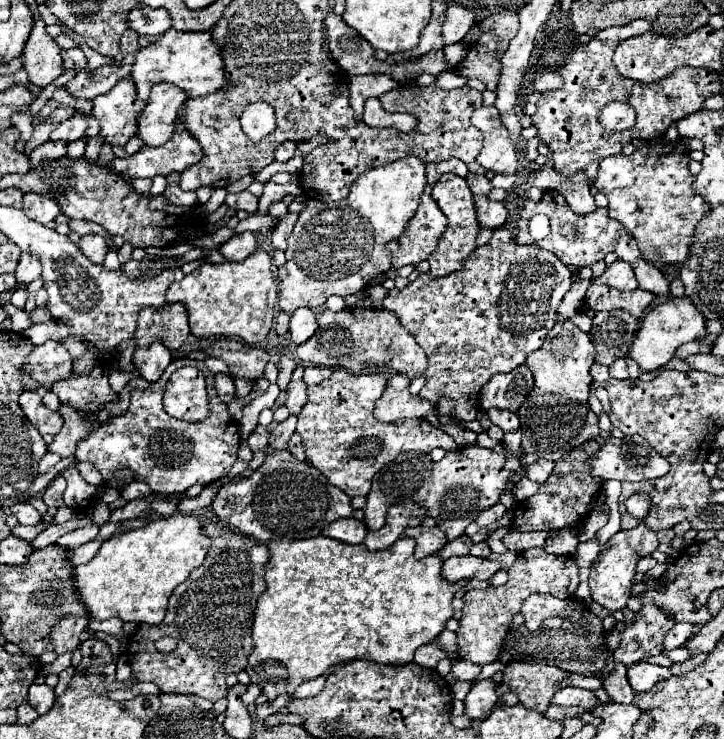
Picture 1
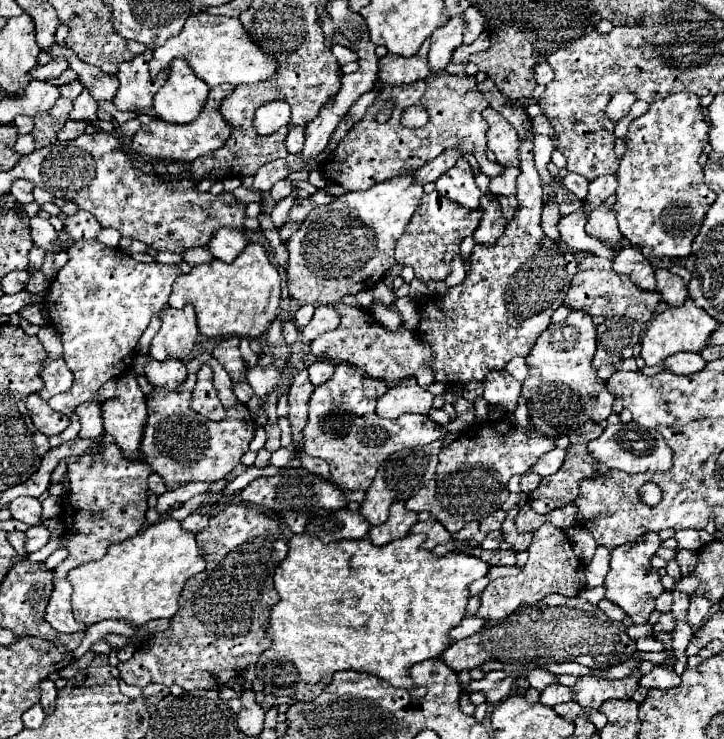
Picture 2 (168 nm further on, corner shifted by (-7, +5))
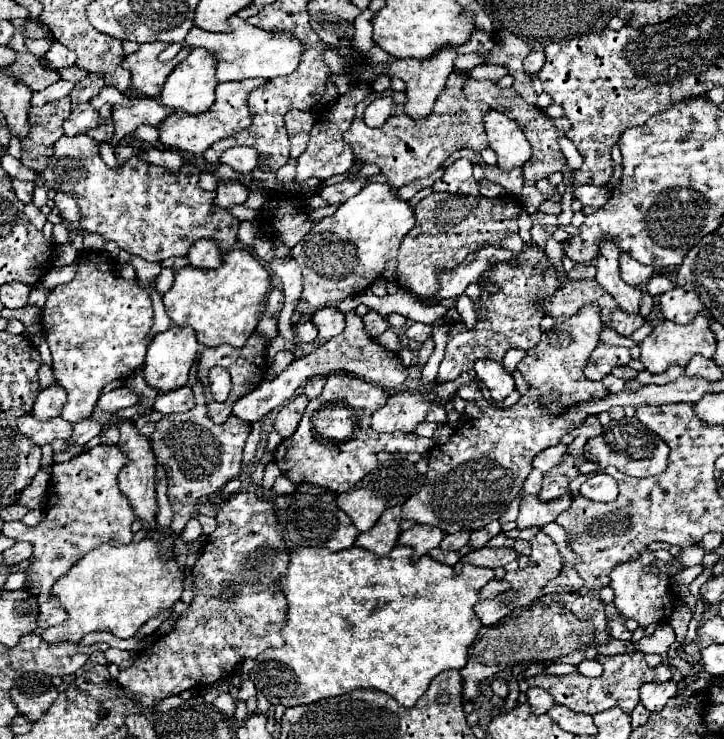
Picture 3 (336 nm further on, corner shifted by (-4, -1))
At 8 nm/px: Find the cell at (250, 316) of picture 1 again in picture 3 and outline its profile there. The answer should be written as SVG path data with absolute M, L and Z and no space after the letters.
M235 248L223 254L223 266L199 270L185 266L175 272L175 284L163 296L167 316L175 326L191 326L203 346L243 346L255 332L267 306L271 278L267 268L247 250Z

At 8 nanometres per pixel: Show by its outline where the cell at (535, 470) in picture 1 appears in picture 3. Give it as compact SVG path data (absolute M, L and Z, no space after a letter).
M561 442L555 444L555 446L551 446L551 448L545 448L545 450L541 450L541 452L533 458L533 466L545 474L545 472L549 472L553 466L559 464L559 460L561 460L563 454L565 454L565 450L567 450L567 446L561 444Z

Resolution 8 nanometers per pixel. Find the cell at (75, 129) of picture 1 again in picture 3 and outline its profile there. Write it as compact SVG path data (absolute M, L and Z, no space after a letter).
M89 74L85 76L79 84L75 84L75 88L71 90L71 100L73 100L73 106L79 106L83 102L89 102L99 90L101 86L105 84L103 80L103 74Z

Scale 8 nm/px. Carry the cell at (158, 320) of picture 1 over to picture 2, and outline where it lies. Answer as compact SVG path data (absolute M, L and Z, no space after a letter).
M166 306L160 314L160 320L162 320L162 326L152 338L150 356L154 360L166 360L166 358L184 360L194 348L194 342L198 338L194 308L184 306L176 310Z

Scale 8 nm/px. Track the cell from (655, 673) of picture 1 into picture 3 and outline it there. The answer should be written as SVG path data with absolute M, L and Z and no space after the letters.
M661 682L661 684L643 684L641 686L641 704L649 712L661 712L667 702L677 694L677 684L675 682Z

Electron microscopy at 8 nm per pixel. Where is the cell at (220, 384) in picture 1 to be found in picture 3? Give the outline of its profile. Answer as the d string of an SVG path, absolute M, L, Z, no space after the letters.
M347 312L345 314L345 330L331 338L329 342L321 344L319 348L315 348L311 354L295 360L281 376L267 380L263 384L259 384L259 388L255 388L255 392L249 392L247 396L243 396L239 402L235 402L233 406L233 416L245 420L245 422L257 422L261 420L265 414L269 414L273 408L281 406L285 400L293 398L297 394L297 388L303 386L309 378L315 376L329 376L333 372L349 372L357 378L363 378L367 382L373 382L385 390L395 390L397 386L401 386L407 378L407 370L403 368L399 356L395 352L385 350L381 344L377 344L373 338L367 336L361 316L357 316L355 312Z

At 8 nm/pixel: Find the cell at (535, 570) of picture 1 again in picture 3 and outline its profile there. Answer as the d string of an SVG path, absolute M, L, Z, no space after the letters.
M539 530L535 538L531 540L531 556L529 564L517 572L507 572L503 580L507 580L513 588L509 594L515 594L517 598L509 604L513 606L527 606L533 600L541 596L543 586L559 576L561 572L561 556L555 546L555 542Z

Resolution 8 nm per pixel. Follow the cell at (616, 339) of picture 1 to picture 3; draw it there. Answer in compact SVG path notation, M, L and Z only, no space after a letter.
M599 344L585 366L585 376L589 380L603 380L607 374L611 374L615 366L625 366L629 358L629 348Z

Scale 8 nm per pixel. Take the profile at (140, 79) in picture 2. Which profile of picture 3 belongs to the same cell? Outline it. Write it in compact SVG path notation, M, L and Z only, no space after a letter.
M143 44L135 54L123 60L123 68L131 70L131 84L143 96L155 98L159 96L167 76L173 68L191 52L191 48L181 48L179 54L169 62L159 62L157 54L167 48L167 44Z

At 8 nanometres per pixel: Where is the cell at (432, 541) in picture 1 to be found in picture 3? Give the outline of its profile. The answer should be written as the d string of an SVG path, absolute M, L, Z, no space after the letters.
M415 524L413 528L401 532L397 542L401 546L411 546L415 556L423 556L431 548L437 548L441 540L443 540L443 532L439 528L427 526L427 524Z

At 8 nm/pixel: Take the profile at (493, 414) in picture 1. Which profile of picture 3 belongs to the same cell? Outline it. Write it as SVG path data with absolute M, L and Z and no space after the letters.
M477 360L473 368L479 380L487 386L487 392L495 404L501 404L515 390L513 376L503 368L501 362Z

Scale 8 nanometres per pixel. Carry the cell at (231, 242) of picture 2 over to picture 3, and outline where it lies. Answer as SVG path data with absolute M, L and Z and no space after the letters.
M197 240L185 256L189 260L189 266L195 266L195 268L217 268L217 266L221 266L221 252L215 246L217 244L213 240Z

